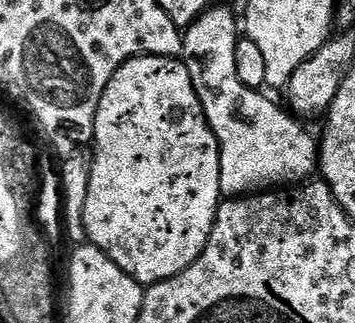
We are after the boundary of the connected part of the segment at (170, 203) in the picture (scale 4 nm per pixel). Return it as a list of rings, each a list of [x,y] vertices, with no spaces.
[[[142,55],[131,59],[117,73],[113,73],[113,81],[105,89],[101,97],[101,105],[95,118],[95,138],[93,140],[93,165],[89,179],[89,193],[85,197],[85,229],[87,239],[114,261],[129,277],[133,277],[140,285],[160,283],[180,275],[205,249],[209,241],[209,233],[215,224],[215,215],[219,212],[221,196],[221,161],[219,160],[219,142],[207,123],[205,113],[201,109],[201,101],[197,97],[197,89],[193,89],[193,77],[189,77],[189,69],[182,58],[166,59],[156,55]]]

